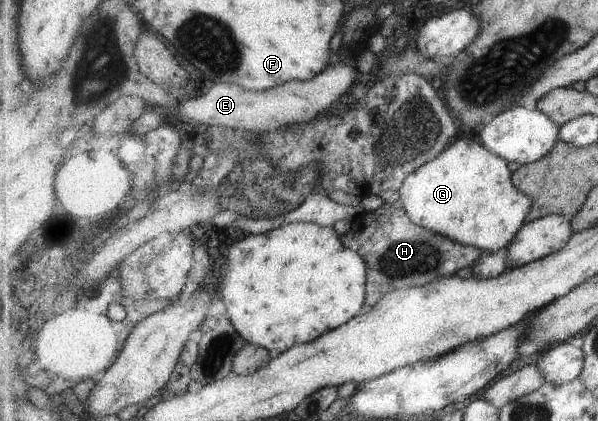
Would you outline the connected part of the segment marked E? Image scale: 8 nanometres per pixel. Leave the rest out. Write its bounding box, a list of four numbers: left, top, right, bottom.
[175,61,359,131]

